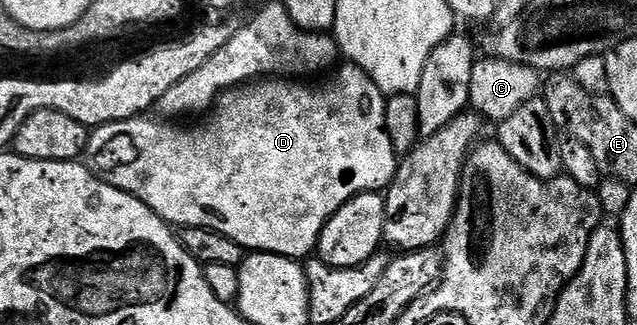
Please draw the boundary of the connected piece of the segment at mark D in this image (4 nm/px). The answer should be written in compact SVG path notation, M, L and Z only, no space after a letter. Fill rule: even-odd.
M340 66L334 72L336 73L335 84L332 87L306 87L303 84L306 82L292 81L287 77L263 77L258 81L233 87L216 99L215 106L204 118L208 119L204 123L197 124L196 127L174 127L171 124L174 122L160 121L158 118L147 119L151 117L136 117L116 123L106 123L90 132L85 162L98 179L103 179L109 185L137 197L150 211L157 213L169 225L174 225L176 228L204 227L229 237L235 243L240 243L248 252L268 251L290 259L306 260L318 248L319 234L323 232L324 225L330 221L333 213L337 213L337 209L341 209L353 197L363 195L366 191L386 192L400 164L385 125L387 99L383 91L377 89L374 81L360 67L343 66L347 67L341 68Z

